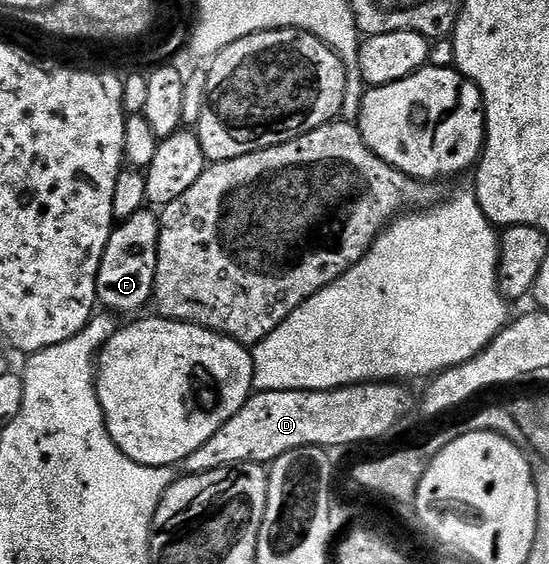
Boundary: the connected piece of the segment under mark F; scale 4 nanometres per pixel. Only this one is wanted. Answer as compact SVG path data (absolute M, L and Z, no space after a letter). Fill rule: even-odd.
M145 208L137 212L134 216L130 216L130 220L119 223L113 229L110 240L104 249L102 256L102 264L98 268L98 276L96 277L96 297L99 305L105 311L111 312L113 315L132 314L128 316L136 316L141 313L140 310L144 305L153 301L152 289L156 283L156 269L158 268L158 236L160 235L159 217L151 209Z

